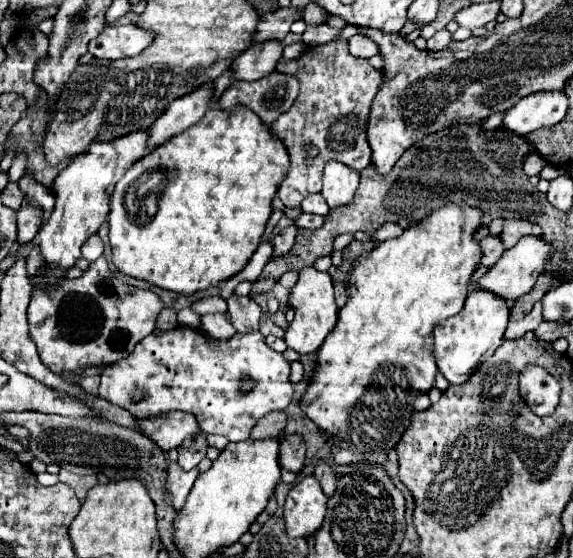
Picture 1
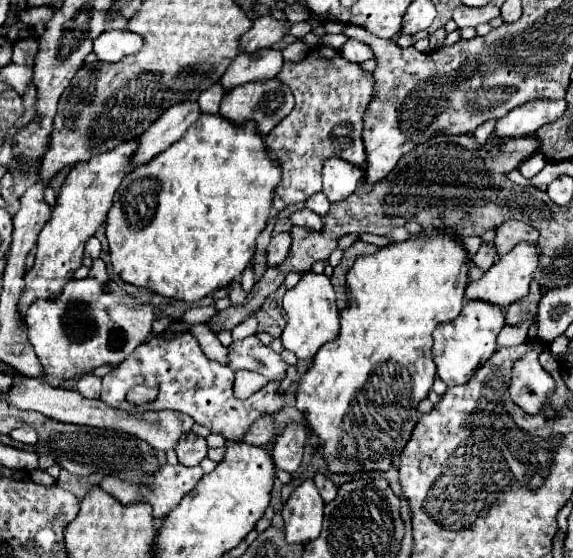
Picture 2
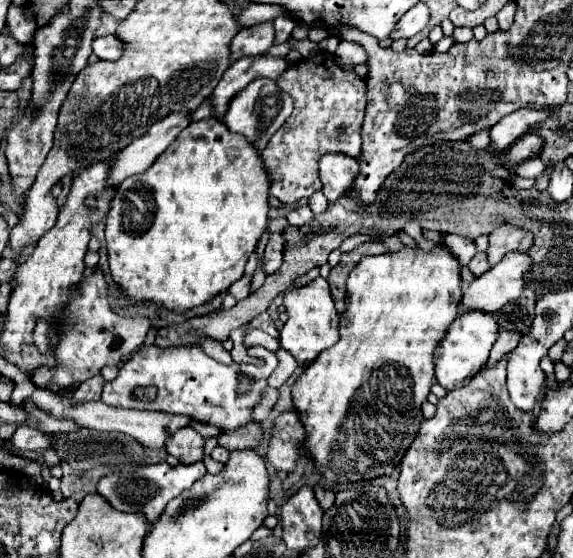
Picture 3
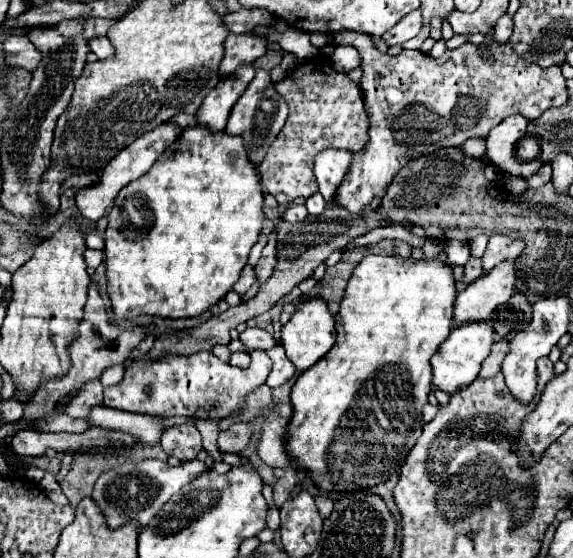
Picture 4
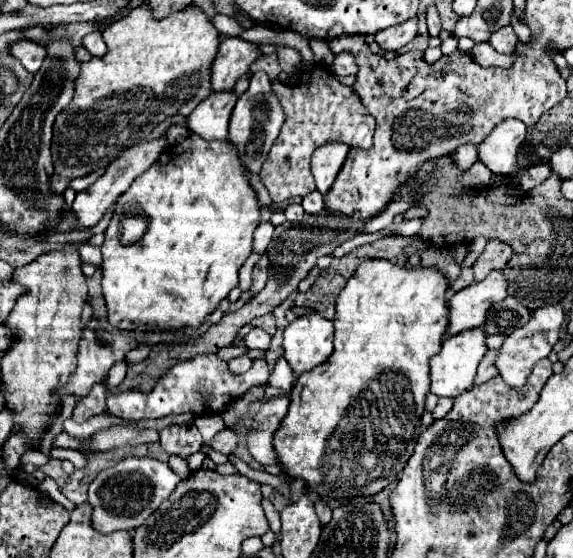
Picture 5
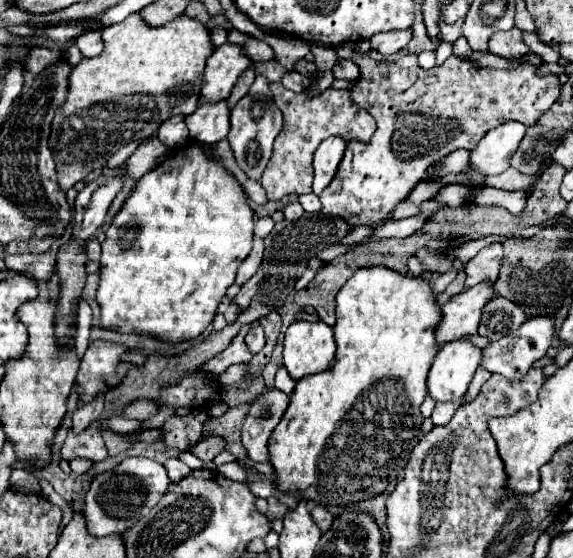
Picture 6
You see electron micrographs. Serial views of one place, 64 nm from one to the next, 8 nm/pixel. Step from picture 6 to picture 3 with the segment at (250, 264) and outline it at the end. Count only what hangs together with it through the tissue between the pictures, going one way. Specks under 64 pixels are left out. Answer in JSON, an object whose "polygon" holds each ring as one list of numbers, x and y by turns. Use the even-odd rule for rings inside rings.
{"polygon":[[242,276,240,280,236,280,236,282,228,288,228,292,230,292,236,300,244,300,244,298,250,294,250,280,248,280,246,276]]}

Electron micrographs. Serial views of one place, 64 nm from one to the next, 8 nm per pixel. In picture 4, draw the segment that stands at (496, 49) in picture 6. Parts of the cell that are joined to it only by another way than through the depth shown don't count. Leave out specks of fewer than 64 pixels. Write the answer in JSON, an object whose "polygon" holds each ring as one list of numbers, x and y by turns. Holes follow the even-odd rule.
{"polygon":[[506,12,506,14,500,16,500,20,496,22,496,28,494,28,494,40,506,42,510,34,512,34,512,16]]}

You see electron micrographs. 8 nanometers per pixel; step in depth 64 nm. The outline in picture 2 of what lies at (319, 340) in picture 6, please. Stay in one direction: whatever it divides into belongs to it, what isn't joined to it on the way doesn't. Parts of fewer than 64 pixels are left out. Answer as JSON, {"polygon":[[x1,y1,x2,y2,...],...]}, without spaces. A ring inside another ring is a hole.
{"polygon":[[312,270,302,272,300,282,284,294,284,310,288,314,286,328,282,332,282,344,286,350,294,352,298,358,314,358,318,348,336,338,340,330,338,324,338,308,334,300,334,288,326,274,316,274]]}

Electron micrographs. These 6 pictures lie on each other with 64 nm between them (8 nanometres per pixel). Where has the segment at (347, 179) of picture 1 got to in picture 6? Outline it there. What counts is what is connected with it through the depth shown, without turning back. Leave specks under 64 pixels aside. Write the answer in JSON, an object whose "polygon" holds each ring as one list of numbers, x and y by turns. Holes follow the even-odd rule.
{"polygon":[[332,136,320,144,314,156,314,194,320,194,332,182,332,176,336,174,344,152,346,142,338,136]]}

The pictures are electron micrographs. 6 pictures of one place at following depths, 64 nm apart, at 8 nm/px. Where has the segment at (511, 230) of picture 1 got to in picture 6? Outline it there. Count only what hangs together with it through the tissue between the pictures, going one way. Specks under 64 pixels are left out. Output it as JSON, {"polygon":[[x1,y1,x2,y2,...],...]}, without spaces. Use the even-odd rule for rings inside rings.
{"polygon":[[494,242,482,248,470,262,466,262,466,268,464,268,464,272,468,274,466,286,474,286,484,280,496,280,502,258,504,258,504,248,500,242]]}

